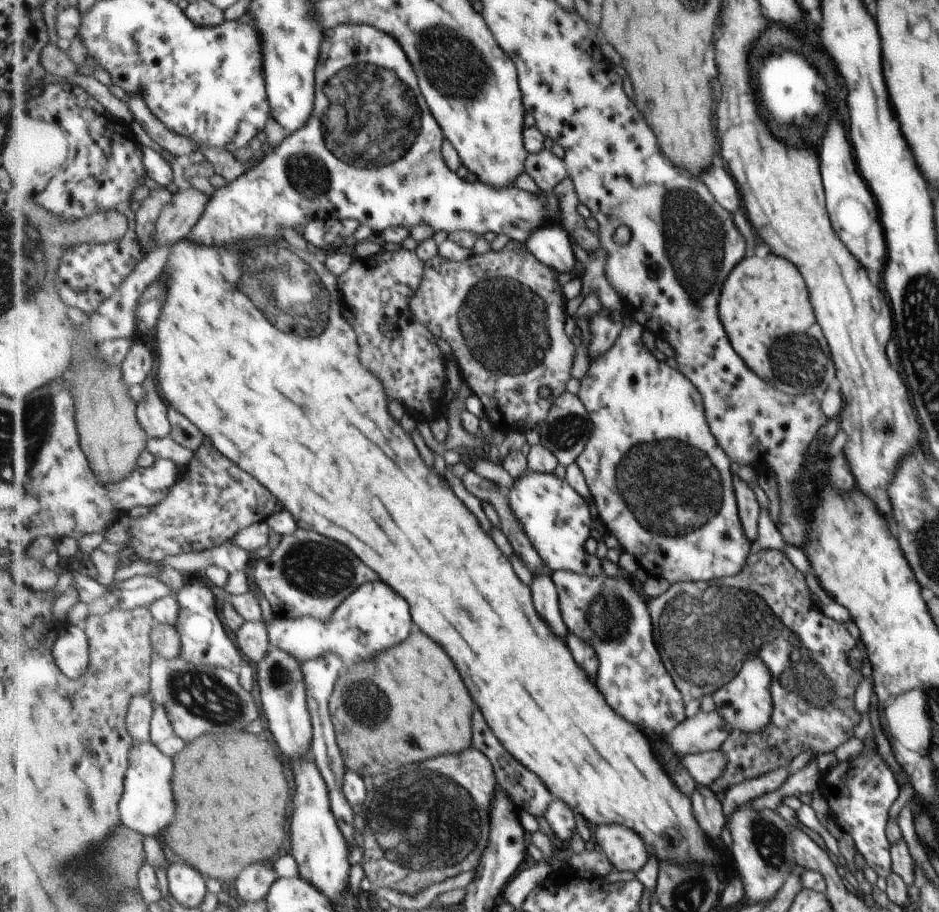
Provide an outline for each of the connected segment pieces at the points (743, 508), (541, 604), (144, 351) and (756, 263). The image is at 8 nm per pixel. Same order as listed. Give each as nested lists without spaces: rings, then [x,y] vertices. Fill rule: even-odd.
[[[736,474],[733,477],[733,484],[745,536],[748,536],[748,541],[752,543],[757,536],[757,519],[760,508],[756,496],[747,487],[747,483],[742,482]]]
[[[537,573],[533,581],[533,598],[537,610],[553,628],[557,628],[557,636],[567,636],[569,628],[563,622],[561,608],[559,608],[559,592],[551,573]]]
[[[138,338],[134,339],[133,343],[134,345],[121,365],[124,380],[130,388],[143,385],[151,376],[153,366],[155,366],[153,352]]]
[[[773,254],[765,258],[750,255],[736,265],[719,296],[719,317],[732,348],[773,388],[786,395],[813,394],[820,399],[833,380],[833,364],[799,272]]]

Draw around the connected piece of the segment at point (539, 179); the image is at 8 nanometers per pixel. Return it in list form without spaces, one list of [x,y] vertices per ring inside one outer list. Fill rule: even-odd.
[[[545,149],[531,153],[526,163],[526,173],[533,178],[540,190],[553,193],[555,187],[568,177],[567,163]]]

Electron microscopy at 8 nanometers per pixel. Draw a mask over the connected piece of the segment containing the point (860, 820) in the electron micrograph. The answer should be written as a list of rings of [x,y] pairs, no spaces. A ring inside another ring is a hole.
[[[863,740],[865,751],[856,757],[848,757],[832,770],[821,773],[818,791],[825,797],[828,804],[829,817],[835,819],[844,832],[853,839],[855,849],[863,856],[865,864],[875,871],[877,876],[886,877],[889,874],[889,842],[885,840],[887,810],[899,794],[889,767],[880,759],[875,743]]]

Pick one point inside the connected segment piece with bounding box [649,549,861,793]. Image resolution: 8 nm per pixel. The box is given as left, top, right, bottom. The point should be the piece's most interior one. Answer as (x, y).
(707, 631)

